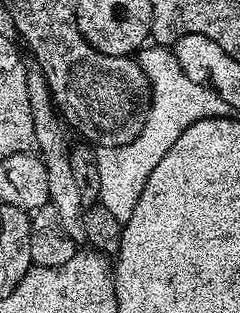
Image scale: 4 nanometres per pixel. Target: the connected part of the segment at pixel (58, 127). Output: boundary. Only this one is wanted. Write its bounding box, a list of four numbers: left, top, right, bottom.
[27,69,87,244]

